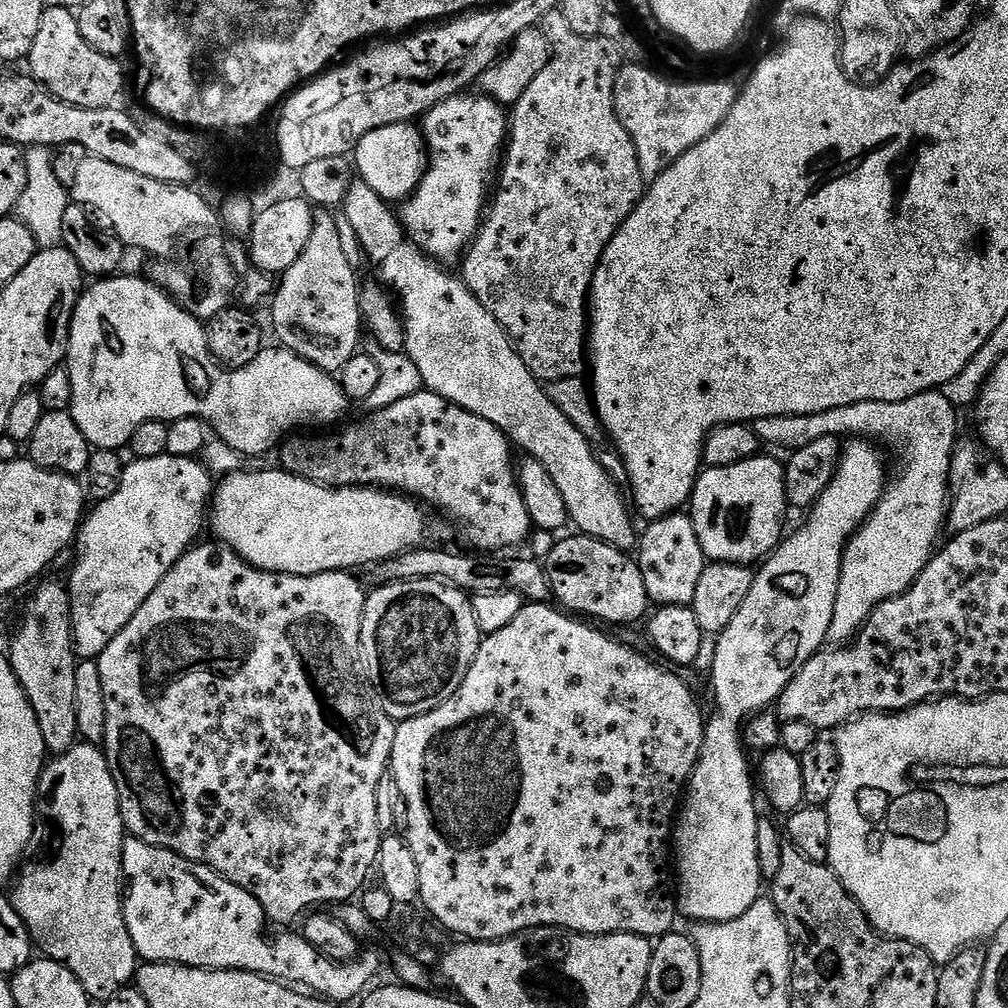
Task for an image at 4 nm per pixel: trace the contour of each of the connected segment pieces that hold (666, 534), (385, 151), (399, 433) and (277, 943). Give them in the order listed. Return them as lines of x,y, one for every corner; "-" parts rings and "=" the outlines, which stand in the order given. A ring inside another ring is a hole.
683,511
671,512
669,516
651,521
647,527
638,536
638,563
646,582
649,601
661,608
691,606
698,582
702,578
702,570
706,567
706,557
698,542
691,515
=
409,122
370,130
370,134
366,134
366,138
362,138
362,142
358,142
354,153
354,168
359,179
364,180
366,186
370,186
370,190
374,190
374,194
378,194
382,199
389,202
407,200
422,182
426,171
426,145
421,129
415,123
=
427,390
415,392
414,394
410,394
410,398
402,398
402,402
394,402
390,406
369,411
367,414
369,416
365,420
360,420
357,424
350,425
349,428
341,427
339,430
336,430
341,430
341,432
336,432
333,436
324,436
328,434
296,434
291,438
285,439
278,448
278,453
280,452
279,467
298,478
306,478
310,482
321,484
327,488
350,488
353,486
378,488
403,494
409,498
415,498
425,505
433,504
434,507
448,512
450,519
457,520
460,523
461,538
469,544
469,546
467,545
469,549
475,550
480,554
503,553
505,551
503,548
516,548
524,539
525,543
533,535
532,519
526,510
526,502
520,489
518,468
514,460
512,464
513,445
510,443
508,435
502,430
498,430
498,426
494,426
494,422
486,422
486,418
478,418
478,414
470,414
470,410
466,410
457,404
451,404
446,398
442,398
438,394
=
128,836
124,842
122,850
122,862
124,863
124,878
126,881
126,891
124,892
124,917
126,918
126,930
130,930
130,938
136,947
137,957
144,962
155,962
158,964
185,964
191,968
214,968
217,970
235,970
238,972
253,972
259,976
266,976
281,982
287,982
292,986
299,986
309,993
315,994
325,1000
339,1002
339,1000
352,1000
363,997
369,991
372,979
376,976
376,971
380,968
380,960
374,953
365,951
363,955
352,961
350,964
336,964
330,958
318,954
310,942
304,940
303,935
296,936
276,936
273,940
264,937
264,924
266,917
262,906
246,890
234,886
226,877
218,875
212,868
207,868
205,864
199,864
193,860
182,858
176,852
171,852
168,848
159,848
153,844
147,844
144,840
139,840
137,836

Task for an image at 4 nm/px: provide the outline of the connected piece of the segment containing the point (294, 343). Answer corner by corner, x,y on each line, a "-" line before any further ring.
329,211
314,214
314,230
306,249
285,271
272,299
272,324
283,347
318,366
338,374
346,362
357,355
363,316
360,310
360,285
348,258
342,234

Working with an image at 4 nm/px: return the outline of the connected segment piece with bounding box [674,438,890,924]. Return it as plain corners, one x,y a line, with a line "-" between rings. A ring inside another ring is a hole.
852,438
849,440
852,441
843,445
836,465
836,473
832,476
830,486
826,486
826,490
820,495
818,502
813,504
807,513
807,516
809,515
808,521
793,536
791,534
785,535
775,552
759,565
754,582
750,586
750,594
746,594
746,602
742,602
742,610
738,610
738,614
734,614
734,619
731,620
730,626
726,626
726,630
715,637
714,644
716,644
716,649
710,652
712,700
716,703
716,712
720,716
714,717
713,720
711,717
704,725
704,745
700,751
696,769
693,770
692,776
688,780
686,795
683,797
682,807
679,809
678,819
674,825
674,872
678,877
678,912
681,917
689,916
692,922
725,924
734,918
742,918
742,914
746,914
746,910
750,910
750,906
754,906
754,902
761,899
762,896
762,892
760,892
762,877
758,866
758,838
756,837
758,834
758,813
756,813
756,796
758,800
758,792
754,787
753,773
752,776
748,773
749,753
746,751
745,741
744,744
740,741
740,727
743,724
745,727
746,721
755,716
757,712
771,709
779,701
781,694
786,690
786,686
794,678
794,674
798,674
798,670
802,670
804,663
825,647
828,640
830,622
834,618
834,602
838,598
838,578
842,574
842,558
848,545
848,539
855,534
857,528
864,525
868,515
876,508
876,503
882,498
890,479
889,469
888,472
884,469
884,456
879,452
881,449
875,443
869,442
864,438

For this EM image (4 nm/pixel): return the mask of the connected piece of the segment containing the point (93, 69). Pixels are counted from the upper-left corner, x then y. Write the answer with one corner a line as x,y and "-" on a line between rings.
59,6
45,7
42,14
42,22
38,25
38,38
34,38
34,50
30,50
26,61
30,66
32,79
37,80
51,96
57,96
62,102
73,104
86,110
98,110
99,108
110,108
117,103
120,91
124,88
124,72
120,69
119,59
102,54
82,38
80,27
76,21
77,13
71,8

